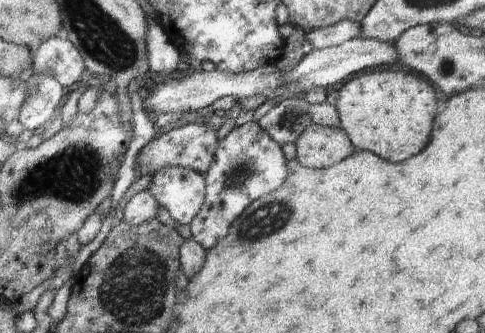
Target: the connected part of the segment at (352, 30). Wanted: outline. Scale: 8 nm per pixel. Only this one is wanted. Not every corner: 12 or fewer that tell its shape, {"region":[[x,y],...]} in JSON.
{"region":[[345,20],[305,35],[313,49],[361,37],[359,23]]}

